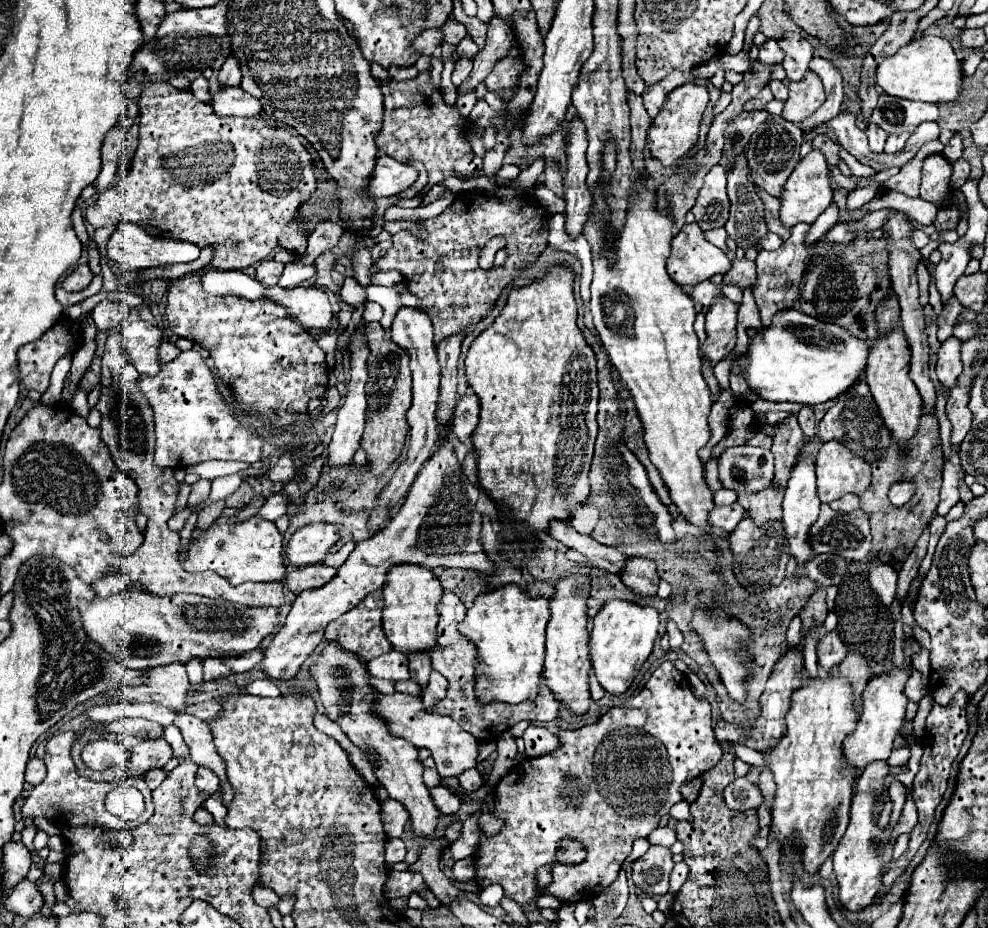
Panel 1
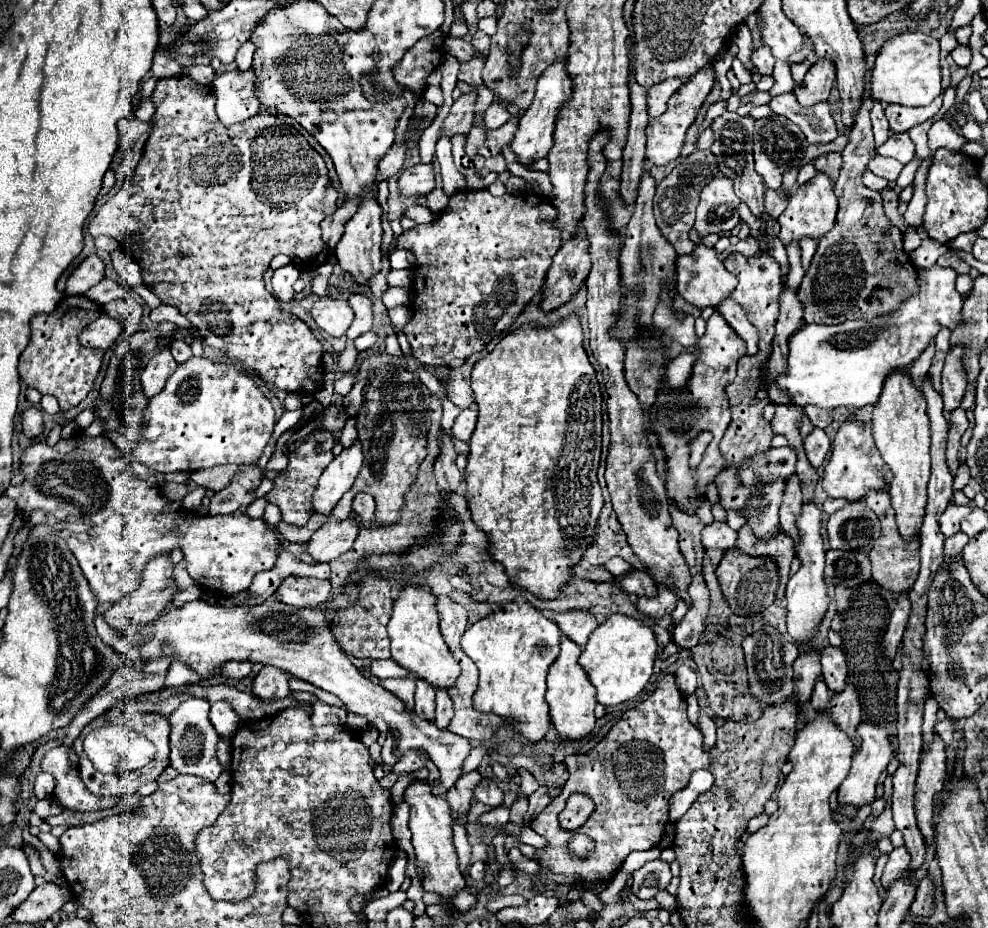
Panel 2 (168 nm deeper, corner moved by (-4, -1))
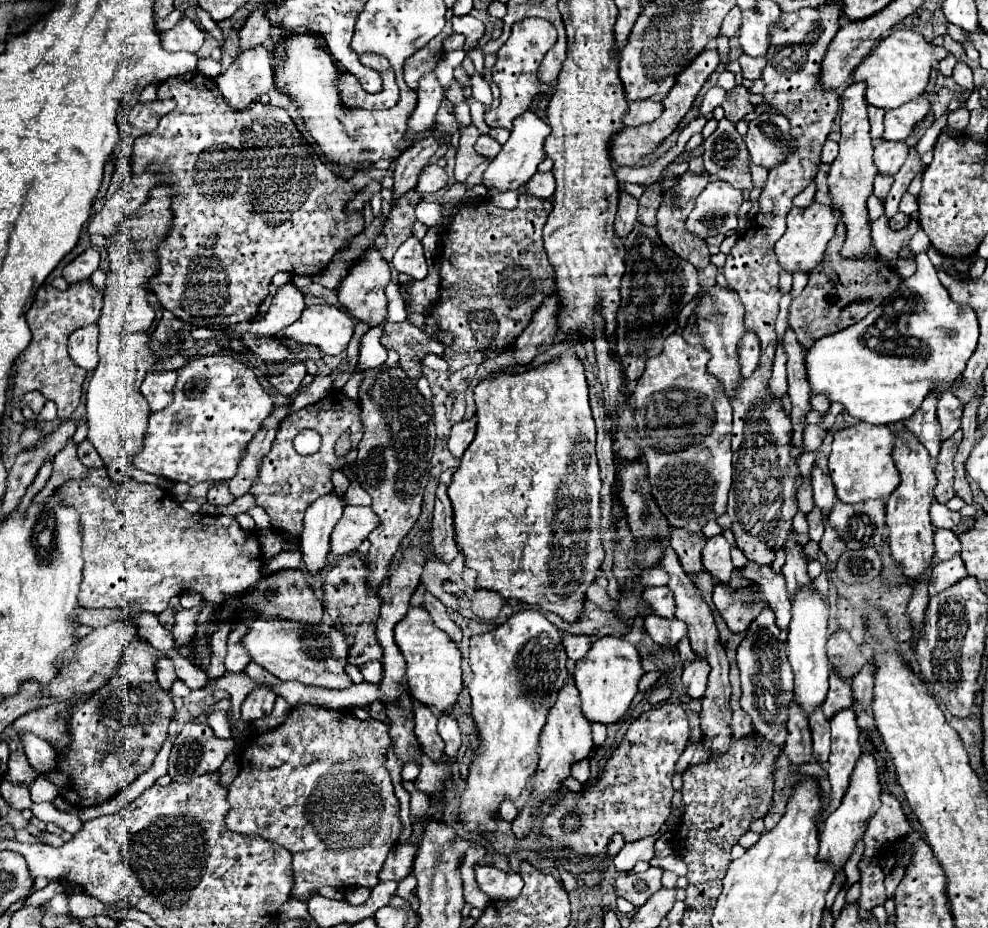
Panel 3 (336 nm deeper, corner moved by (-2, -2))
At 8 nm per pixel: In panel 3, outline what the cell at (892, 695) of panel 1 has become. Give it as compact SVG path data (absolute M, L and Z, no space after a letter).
M864 752L860 756L860 760L856 762L856 768L854 768L852 778L850 778L850 786L842 798L842 804L824 820L824 830L820 832L820 852L818 852L820 860L828 860L834 868L840 868L846 864L856 840L862 838L862 834L866 832L868 820L880 808L882 786L880 786L878 776L880 776L878 760L874 758L874 754Z

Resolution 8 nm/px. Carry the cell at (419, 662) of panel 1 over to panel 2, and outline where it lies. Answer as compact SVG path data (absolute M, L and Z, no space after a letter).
M418 681L416 687L416 715L420 715L424 721L434 721L434 695L436 689L432 689L432 685L428 685L426 681Z

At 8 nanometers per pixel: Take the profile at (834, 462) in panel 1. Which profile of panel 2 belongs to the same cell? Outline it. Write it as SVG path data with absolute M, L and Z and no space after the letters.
M844 421L832 441L830 457L824 465L822 487L830 497L840 497L846 501L860 501L870 491L888 491L892 483L892 471L884 465L872 437L872 423Z

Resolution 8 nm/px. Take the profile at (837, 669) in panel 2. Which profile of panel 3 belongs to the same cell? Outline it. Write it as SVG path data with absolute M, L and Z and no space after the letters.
M832 668L830 670L830 690L828 690L828 696L826 696L824 704L822 704L822 712L830 720L838 710L844 710L844 708L850 708L850 706L852 706L852 688Z

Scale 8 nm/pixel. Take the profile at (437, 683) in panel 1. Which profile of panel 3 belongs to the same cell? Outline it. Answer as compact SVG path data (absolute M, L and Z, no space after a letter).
M438 714L438 732L446 744L444 752L454 758L460 748L460 730L452 714Z

